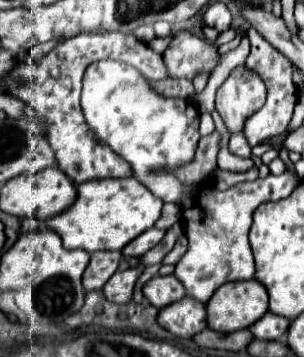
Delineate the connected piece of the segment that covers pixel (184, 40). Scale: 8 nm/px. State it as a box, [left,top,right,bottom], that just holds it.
[163,20,219,79]

